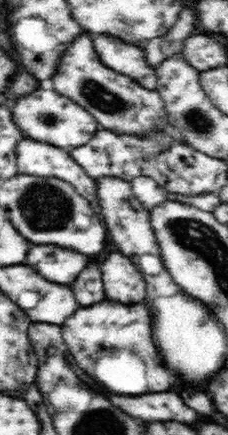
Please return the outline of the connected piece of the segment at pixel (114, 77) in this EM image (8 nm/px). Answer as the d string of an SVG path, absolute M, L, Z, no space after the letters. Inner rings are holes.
M87 33L79 35L63 49L51 80L53 90L81 104L94 115L102 129L141 135L141 138L153 129L172 132L168 119L165 119L164 103L159 92L141 87L131 77L105 67L93 49L92 36Z

